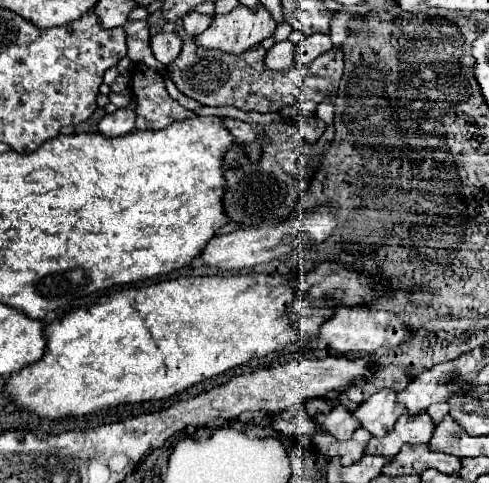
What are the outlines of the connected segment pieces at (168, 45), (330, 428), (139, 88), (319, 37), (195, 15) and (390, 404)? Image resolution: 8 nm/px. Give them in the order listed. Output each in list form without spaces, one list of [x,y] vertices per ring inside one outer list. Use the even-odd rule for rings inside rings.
[[[159,32],[159,34],[151,36],[151,52],[165,66],[171,64],[179,56],[181,46],[183,46],[183,40],[175,32],[173,34]]]
[[[335,406],[329,414],[321,414],[317,422],[327,434],[335,436],[337,440],[347,440],[357,428],[357,420],[351,416],[351,412],[345,406]]]
[[[137,64],[131,82],[133,82],[133,96],[137,100],[137,106],[135,106],[137,130],[165,128],[175,120],[185,120],[195,116],[195,112],[179,106],[167,94],[163,78],[149,66]]]
[[[313,34],[303,38],[303,42],[295,48],[295,62],[297,64],[309,64],[317,56],[325,54],[329,48],[333,48],[331,40],[327,34]]]
[[[189,12],[183,18],[183,28],[193,38],[193,36],[199,36],[211,24],[211,20],[213,20],[213,16],[205,16],[205,14],[199,14],[199,12]]]
[[[381,390],[353,410],[353,416],[359,420],[361,428],[375,438],[389,434],[401,414],[405,414],[405,406],[395,400],[393,390]]]

